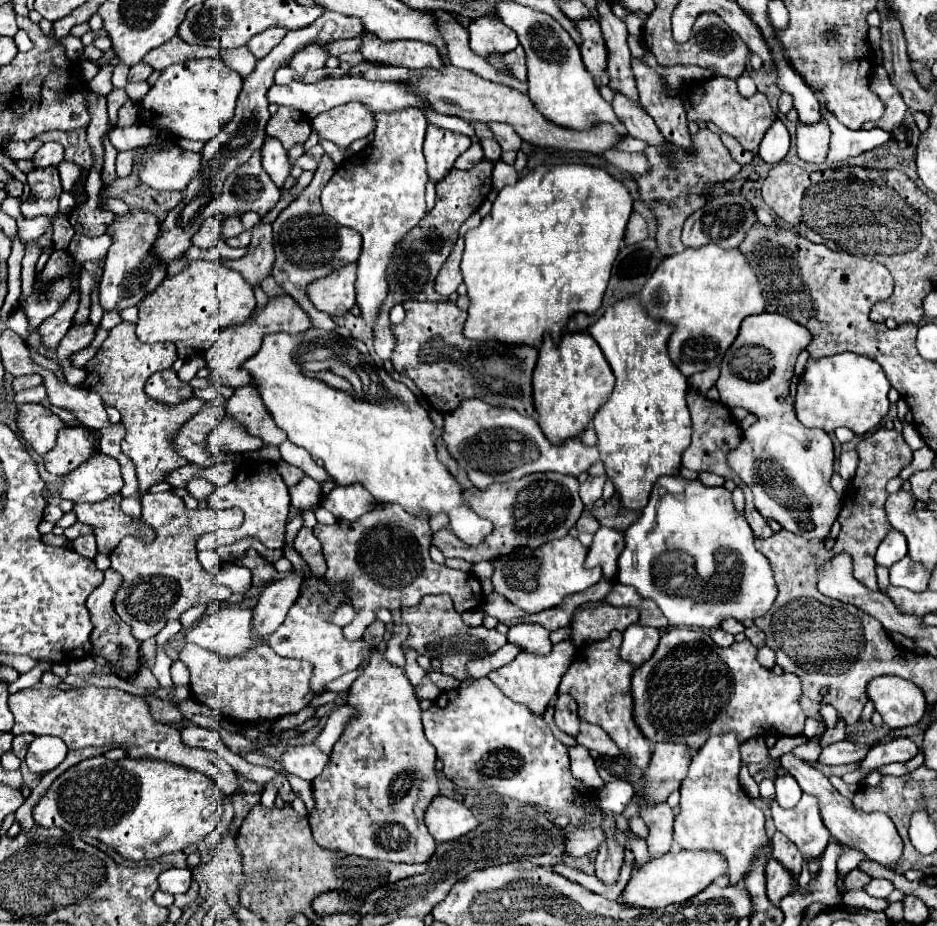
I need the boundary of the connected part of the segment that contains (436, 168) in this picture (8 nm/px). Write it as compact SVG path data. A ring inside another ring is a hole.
M428 125L424 141L424 157L428 163L430 181L440 181L454 167L454 161L472 145L470 137L444 131L440 127Z

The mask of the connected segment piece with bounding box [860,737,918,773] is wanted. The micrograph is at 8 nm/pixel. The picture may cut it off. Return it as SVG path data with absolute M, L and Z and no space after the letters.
M894 737L888 743L874 745L872 751L866 755L866 759L860 763L862 773L870 773L882 765L896 763L896 761L908 761L918 753L918 747L908 737Z

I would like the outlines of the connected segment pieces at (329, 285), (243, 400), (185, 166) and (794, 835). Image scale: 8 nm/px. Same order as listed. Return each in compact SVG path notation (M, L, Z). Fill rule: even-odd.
M348 263L342 269L330 273L328 277L316 279L312 285L308 285L308 297L312 299L314 307L332 317L348 313L356 303L356 267L358 263Z
M246 385L234 391L234 395L226 401L226 411L234 419L242 421L252 435L258 435L266 445L280 445L286 441L284 431L276 427L272 415L264 407L256 385Z
M182 147L138 155L136 159L144 161L144 169L140 171L142 183L158 191L184 191L188 187L188 181L200 175L202 167L202 155L184 151Z
M806 793L802 794L800 803L794 809L778 809L774 825L780 833L796 843L804 857L818 859L832 837L820 819L820 803Z

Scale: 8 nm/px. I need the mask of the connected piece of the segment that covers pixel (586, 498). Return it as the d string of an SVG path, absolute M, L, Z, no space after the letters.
M590 477L586 483L580 485L580 499L584 505L594 505L602 497L606 477Z

